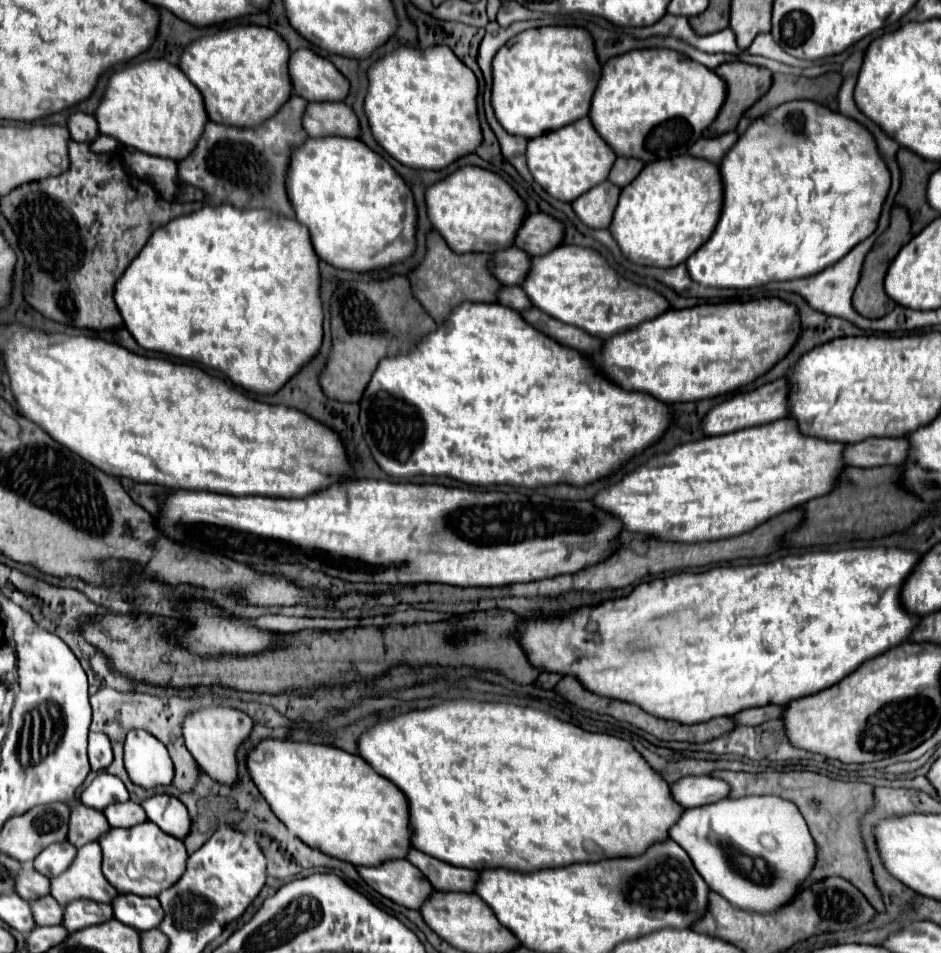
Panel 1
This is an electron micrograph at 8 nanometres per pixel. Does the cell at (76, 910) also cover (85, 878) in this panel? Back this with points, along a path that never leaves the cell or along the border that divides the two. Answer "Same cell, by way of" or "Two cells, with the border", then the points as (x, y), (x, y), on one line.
Two cells, with the border (63, 907), (66, 906), (66, 904), (69, 904), (73, 899), (77, 900), (80, 898), (87, 898), (88, 900), (95, 900), (98, 902), (111, 904)

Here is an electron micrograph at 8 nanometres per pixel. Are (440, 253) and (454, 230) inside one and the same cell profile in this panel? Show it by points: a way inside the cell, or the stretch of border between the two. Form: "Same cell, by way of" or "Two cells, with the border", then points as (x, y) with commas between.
Two cells, with the border (435, 231), (440, 233), (446, 244), (458, 254), (479, 251), (491, 254)

